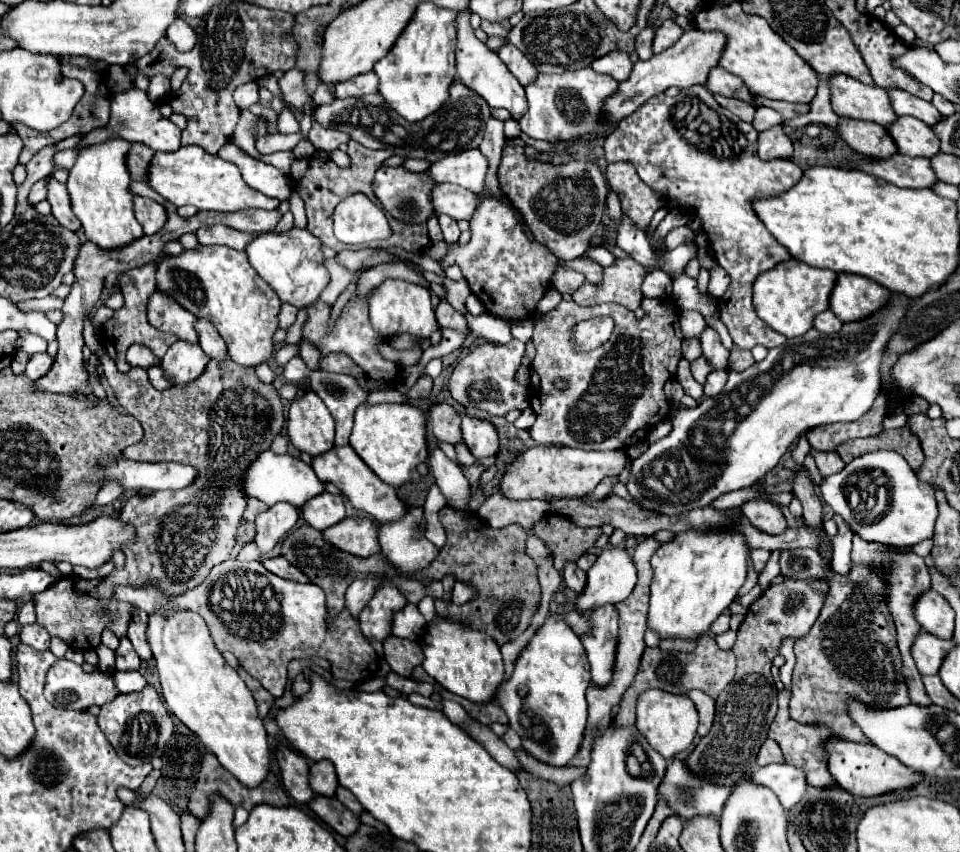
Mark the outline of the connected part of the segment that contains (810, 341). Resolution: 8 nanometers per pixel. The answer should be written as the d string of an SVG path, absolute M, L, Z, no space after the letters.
M894 293L884 309L870 315L866 321L846 323L838 335L824 335L816 329L810 329L802 337L788 339L784 345L770 349L766 359L754 363L750 369L742 373L730 371L728 383L724 385L722 393L716 397L706 397L694 409L680 409L682 385L674 379L668 381L664 393L676 409L672 417L672 431L652 443L638 459L632 461L630 477L626 483L632 501L644 511L660 515L682 515L698 507L708 507L720 495L752 487L758 479L772 471L782 455L788 451L790 443L800 437L800 433L820 425L856 421L858 417L862 417L880 393L878 371L882 355L906 309L900 297L902 295Z

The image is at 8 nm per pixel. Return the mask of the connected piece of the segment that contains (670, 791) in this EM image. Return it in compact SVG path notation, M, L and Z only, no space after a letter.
M674 759L668 765L666 777L660 785L660 795L668 801L676 815L690 819L694 815L720 815L724 801L728 799L732 787L712 785L696 775L692 775L684 761Z

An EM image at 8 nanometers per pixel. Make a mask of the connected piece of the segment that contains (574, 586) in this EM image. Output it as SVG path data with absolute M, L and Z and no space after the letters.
M570 561L570 563L566 563L566 567L564 567L564 583L578 595L578 593L582 593L582 589L586 587L586 573L580 571L574 561Z

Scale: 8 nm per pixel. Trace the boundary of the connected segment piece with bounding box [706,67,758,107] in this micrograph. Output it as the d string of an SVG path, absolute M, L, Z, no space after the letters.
M716 67L716 69L710 71L706 87L708 87L710 93L718 93L718 95L724 95L724 97L734 97L734 99L740 99L744 103L750 103L752 107L758 107L756 101L754 101L754 95L750 93L750 89L746 89L744 81L736 75L732 75L732 73L728 73L722 67Z

